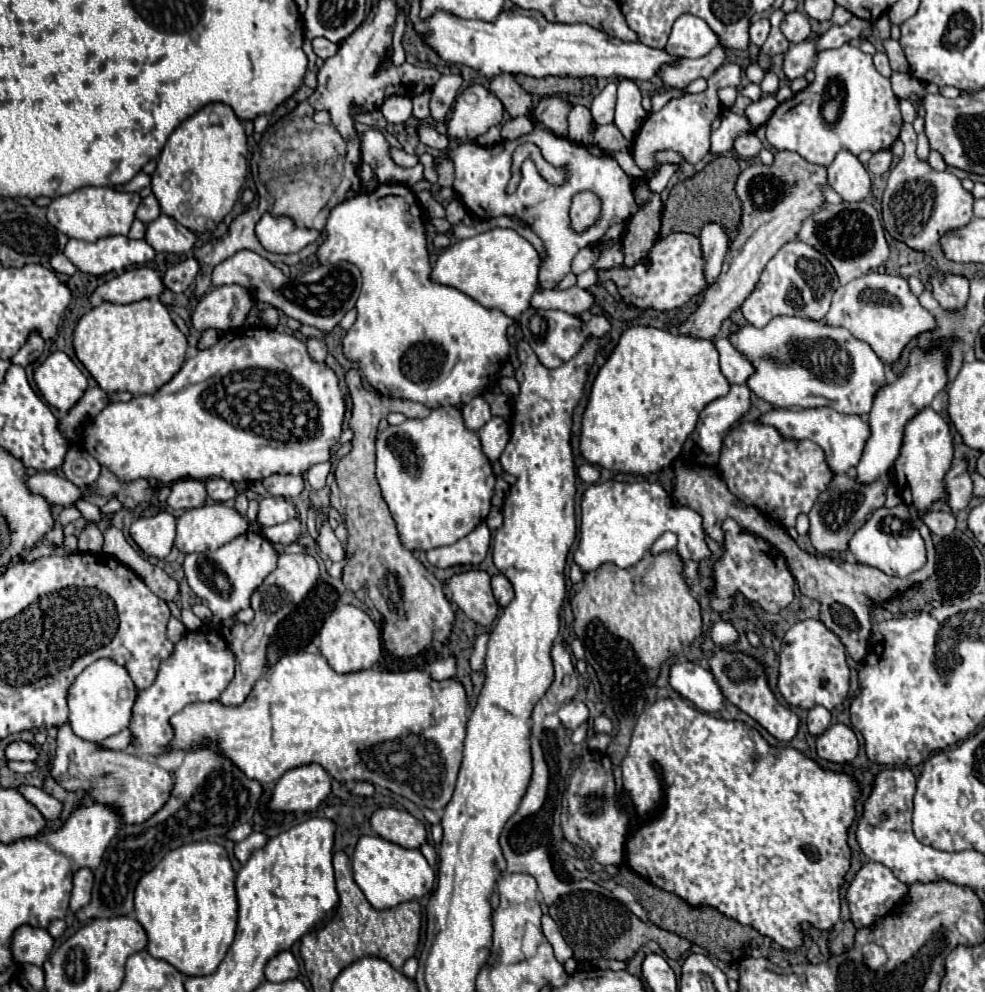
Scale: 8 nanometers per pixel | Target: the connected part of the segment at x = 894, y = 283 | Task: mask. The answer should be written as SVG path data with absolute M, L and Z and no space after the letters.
M869 272L839 286L825 322L829 326L847 328L857 340L867 342L885 364L895 364L913 338L937 328L935 316L919 304L919 298L911 292L909 282L903 276L877 272Z

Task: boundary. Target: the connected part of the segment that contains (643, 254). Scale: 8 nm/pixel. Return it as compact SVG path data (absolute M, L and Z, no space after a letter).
M635 180L635 200L647 202L643 210L639 210L627 222L623 232L623 252L625 252L625 266L633 268L635 264L649 264L647 254L651 252L657 236L659 236L659 214L661 214L661 198L657 194L649 194L645 180Z

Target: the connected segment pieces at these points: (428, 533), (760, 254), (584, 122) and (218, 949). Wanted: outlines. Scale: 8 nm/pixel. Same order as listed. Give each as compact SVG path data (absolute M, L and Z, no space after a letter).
M457 406L435 408L427 418L409 418L399 426L387 426L377 436L377 482L383 492L383 500L397 524L397 534L407 550L431 550L447 544L455 544L467 536L481 520L487 518L491 508L491 496L495 488L495 474L491 462L481 450L477 432L471 432L463 424L461 410Z
M787 150L775 152L773 166L757 162L739 174L735 192L743 200L743 218L739 226L741 234L735 242L731 242L727 250L717 284L705 290L703 304L695 310L695 314L689 316L687 322L679 324L679 330L683 334L713 340L721 328L721 322L753 292L759 276L763 274L763 268L767 266L767 260L771 260L771 256L775 256L783 244L795 240L801 222L819 210L823 204L819 190L821 184L827 184L827 168L809 164L799 154Z
M575 104L567 116L569 122L569 140L589 146L593 144L593 116L589 112L589 108Z
M193 842L171 850L151 872L147 872L135 888L135 918L145 928L149 944L147 952L169 962L183 976L209 976L227 954L237 926L235 872L223 846L213 842Z

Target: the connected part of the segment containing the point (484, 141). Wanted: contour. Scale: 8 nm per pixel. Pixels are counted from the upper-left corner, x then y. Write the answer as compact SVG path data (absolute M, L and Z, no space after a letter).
M495 126L495 128L491 128L489 132L485 132L483 136L479 136L475 142L481 144L481 146L491 146L491 144L497 144L499 140L501 140L501 136L499 136L499 126Z

